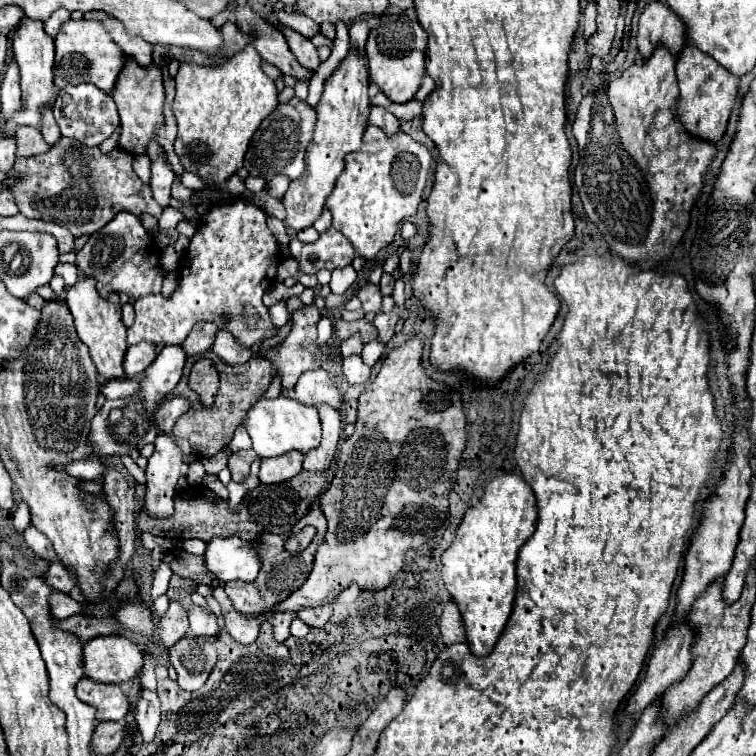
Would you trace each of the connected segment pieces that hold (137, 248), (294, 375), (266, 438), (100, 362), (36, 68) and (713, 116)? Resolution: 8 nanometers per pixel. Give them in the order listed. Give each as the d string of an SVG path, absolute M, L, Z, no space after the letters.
M128 212L118 214L108 226L90 236L86 246L76 254L78 270L86 268L86 258L106 258L100 266L104 268L104 278L108 280L110 292L124 292L140 298L146 294L158 294L162 288L164 274L160 268L160 252L152 246L152 236L144 230L142 222Z
M308 306L304 310L298 310L292 316L292 330L290 330L288 338L284 340L284 344L280 348L274 348L274 350L266 352L266 358L276 362L278 372L282 374L282 388L286 388L286 390L294 388L294 384L296 384L296 380L300 378L302 372L320 368L332 356L330 346L324 346L322 350L318 350L318 346L316 346L316 322L318 320L320 320L320 310L316 306Z
M278 396L276 400L258 400L248 410L248 418L244 424L252 438L252 444L254 444L252 448L262 458L282 456L292 450L306 454L312 448L316 448L316 444L320 444L320 436L322 436L318 410L314 406L304 406L304 404L300 404L292 398L284 398L284 396Z
M78 278L78 282L72 288L68 288L68 292L66 292L66 304L74 316L78 336L88 346L90 356L92 356L102 380L108 382L114 378L124 378L122 362L124 362L124 352L128 350L128 344L126 344L126 326L122 322L118 296L110 294L110 298L104 300L96 292L94 278Z
M22 18L20 24L16 26L12 34L12 48L14 48L14 58L20 66L20 76L22 76L22 108L16 112L14 122L24 124L24 126L34 126L40 128L40 108L44 104L54 102L54 38L44 32L44 24L38 20Z
M686 44L676 58L676 78L680 88L676 112L684 124L684 130L698 140L718 142L726 132L728 116L732 112L738 90L738 78L726 72L726 68L722 68L714 58L700 52L692 44Z

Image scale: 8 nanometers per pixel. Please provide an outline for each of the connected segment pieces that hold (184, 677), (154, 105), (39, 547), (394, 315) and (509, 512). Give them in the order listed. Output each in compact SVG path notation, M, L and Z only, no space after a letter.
M184 636L168 650L168 658L178 672L180 688L194 692L200 686L204 686L218 656L214 644L206 640L196 640L192 636Z
M126 56L124 68L120 70L120 78L112 92L112 98L118 106L120 116L120 146L130 154L144 154L146 144L152 140L152 134L162 128L162 104L164 104L164 86L162 86L162 70L154 62L144 68L132 56Z
M28 526L28 528L24 530L24 540L26 540L26 544L36 552L36 556L48 560L48 552L52 550L52 546L50 546L48 538L46 538L42 532L38 532L34 526Z
M394 308L392 312L382 312L374 318L374 326L378 328L378 342L386 344L392 336L394 336L394 326L398 322L398 308Z
M514 472L500 474L486 486L480 504L466 510L456 530L454 542L442 554L442 580L462 614L466 640L474 656L488 656L492 652L498 636L506 626L506 620L510 618L514 596L516 596L516 556L522 544L534 534L536 520L538 520L538 510L536 510L536 498L532 488L524 482L520 474Z

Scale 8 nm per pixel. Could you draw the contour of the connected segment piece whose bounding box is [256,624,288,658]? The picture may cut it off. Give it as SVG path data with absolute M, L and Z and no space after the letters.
M264 624L264 626L260 628L260 636L258 636L256 644L258 644L258 648L260 648L264 654L268 654L268 656L274 656L274 658L288 658L288 648L286 648L284 644L280 644L280 642L274 640L272 628L270 628L268 624Z

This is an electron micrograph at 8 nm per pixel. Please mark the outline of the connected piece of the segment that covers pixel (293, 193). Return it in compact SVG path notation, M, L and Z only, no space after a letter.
M348 52L348 56L340 62L336 72L332 72L332 76L324 84L324 92L316 108L318 122L306 152L304 176L290 182L290 188L282 200L288 214L286 224L290 228L302 230L306 226L312 226L312 222L320 216L324 202L336 184L336 178L344 170L344 156L348 152L354 152L362 144L362 134L368 126L368 112L370 112L370 100L368 100L366 56Z

